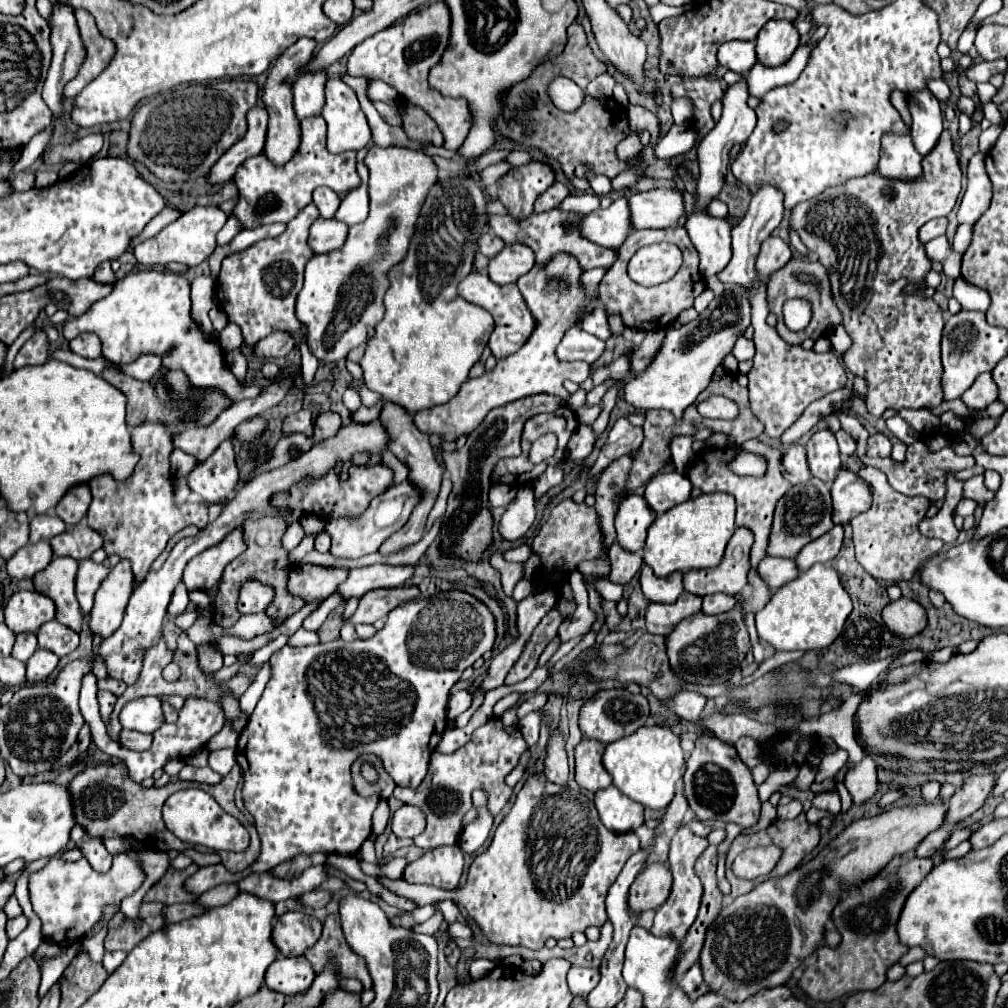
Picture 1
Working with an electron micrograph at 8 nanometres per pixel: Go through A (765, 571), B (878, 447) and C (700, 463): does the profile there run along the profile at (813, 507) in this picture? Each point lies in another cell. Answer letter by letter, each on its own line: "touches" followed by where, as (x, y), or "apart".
A: touches (779, 556)
B: apart
C: touches (772, 519)

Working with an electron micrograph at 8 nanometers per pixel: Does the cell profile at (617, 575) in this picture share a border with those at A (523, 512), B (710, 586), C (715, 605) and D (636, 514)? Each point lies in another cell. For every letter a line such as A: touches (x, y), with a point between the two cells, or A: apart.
A: apart
B: apart
C: apart
D: touches (625, 549)

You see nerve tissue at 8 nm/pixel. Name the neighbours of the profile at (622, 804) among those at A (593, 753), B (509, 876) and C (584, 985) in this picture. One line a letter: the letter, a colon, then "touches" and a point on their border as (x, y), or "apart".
A: touches (603, 788)
B: touches (603, 823)
C: apart

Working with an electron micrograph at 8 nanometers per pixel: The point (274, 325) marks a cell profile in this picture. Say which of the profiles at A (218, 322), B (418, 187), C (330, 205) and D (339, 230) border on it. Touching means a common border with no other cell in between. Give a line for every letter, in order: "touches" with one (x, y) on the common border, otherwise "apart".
A: touches (224, 312)
B: touches (299, 292)
C: touches (316, 207)
D: touches (308, 237)

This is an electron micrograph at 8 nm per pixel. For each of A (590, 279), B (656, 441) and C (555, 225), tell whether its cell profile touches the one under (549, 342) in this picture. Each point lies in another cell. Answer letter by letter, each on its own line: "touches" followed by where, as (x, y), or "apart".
A: touches (582, 289)
B: apart
C: touches (559, 254)

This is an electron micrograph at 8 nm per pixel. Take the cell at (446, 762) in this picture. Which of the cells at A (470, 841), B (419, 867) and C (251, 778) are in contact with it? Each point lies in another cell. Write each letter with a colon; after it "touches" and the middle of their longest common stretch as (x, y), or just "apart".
A: touches (489, 811)
B: touches (443, 844)
C: touches (422, 779)

